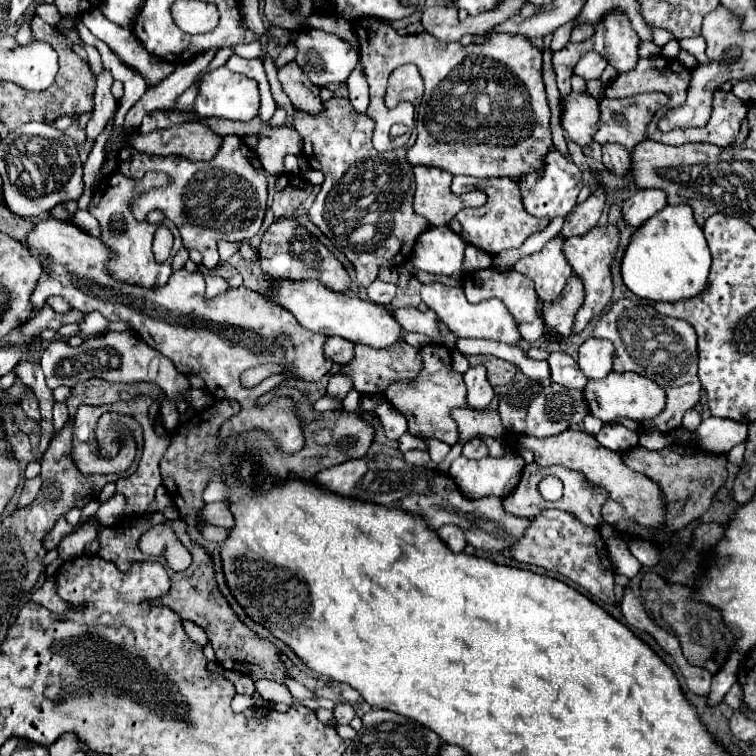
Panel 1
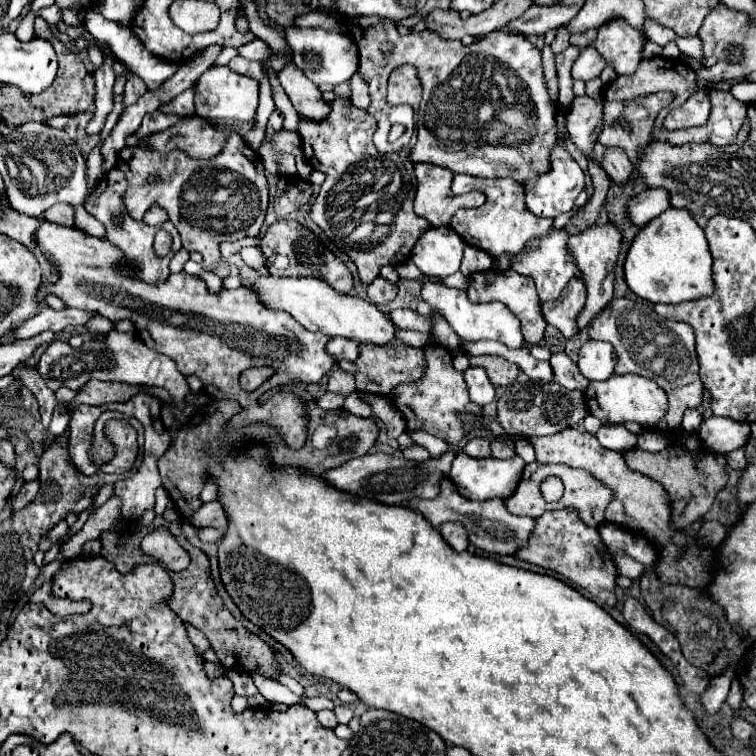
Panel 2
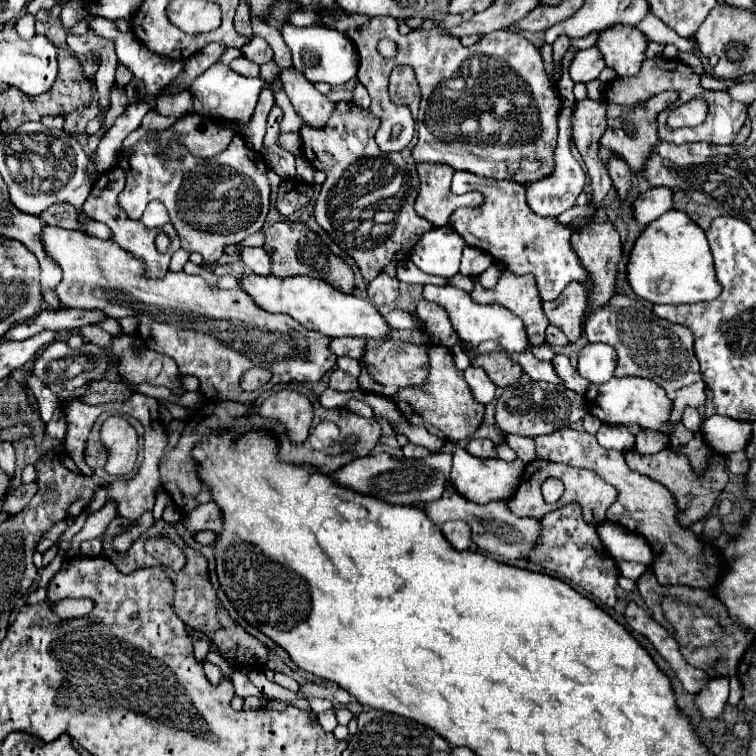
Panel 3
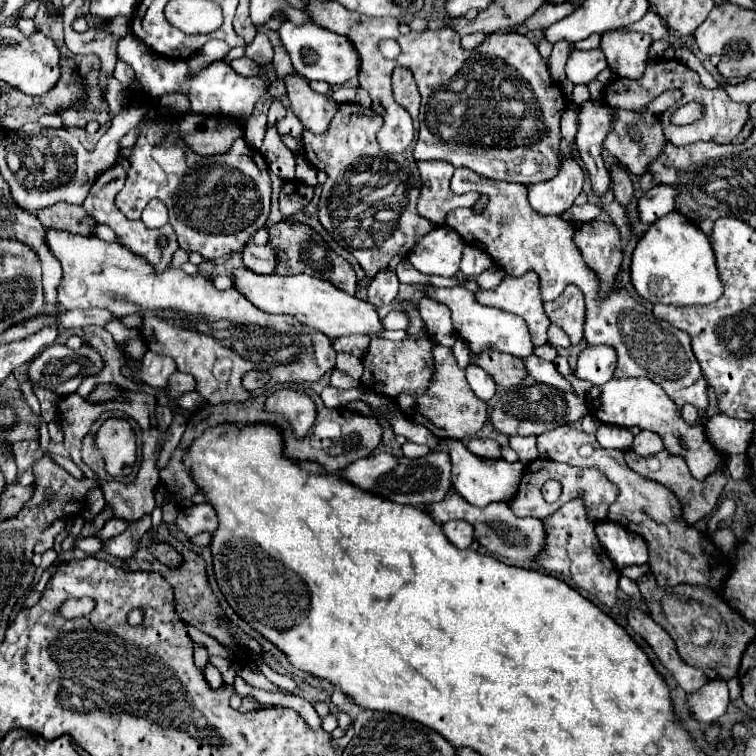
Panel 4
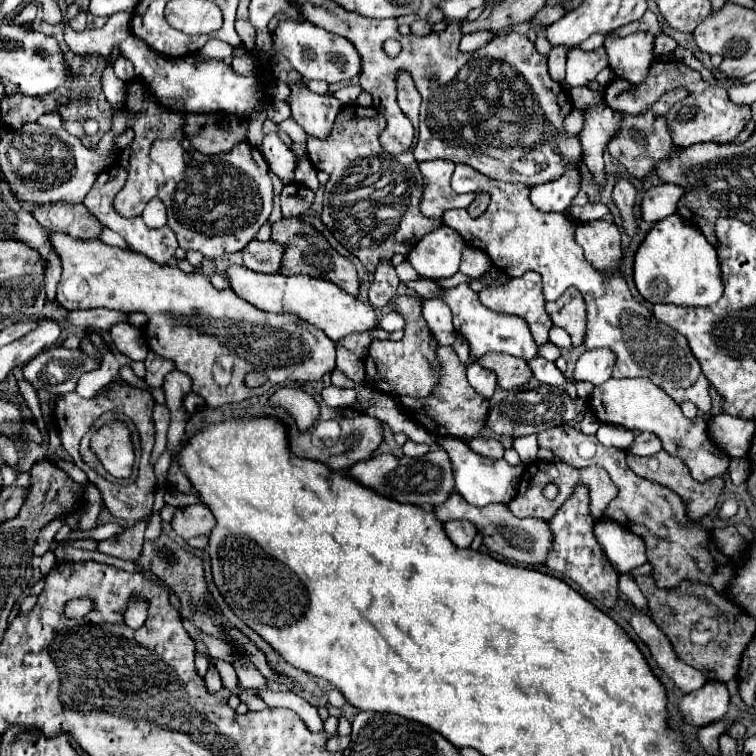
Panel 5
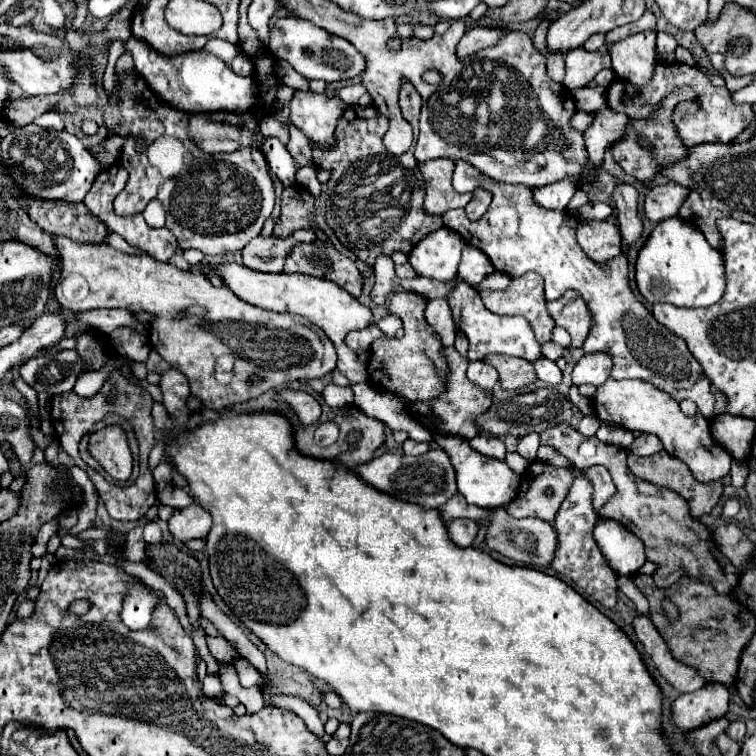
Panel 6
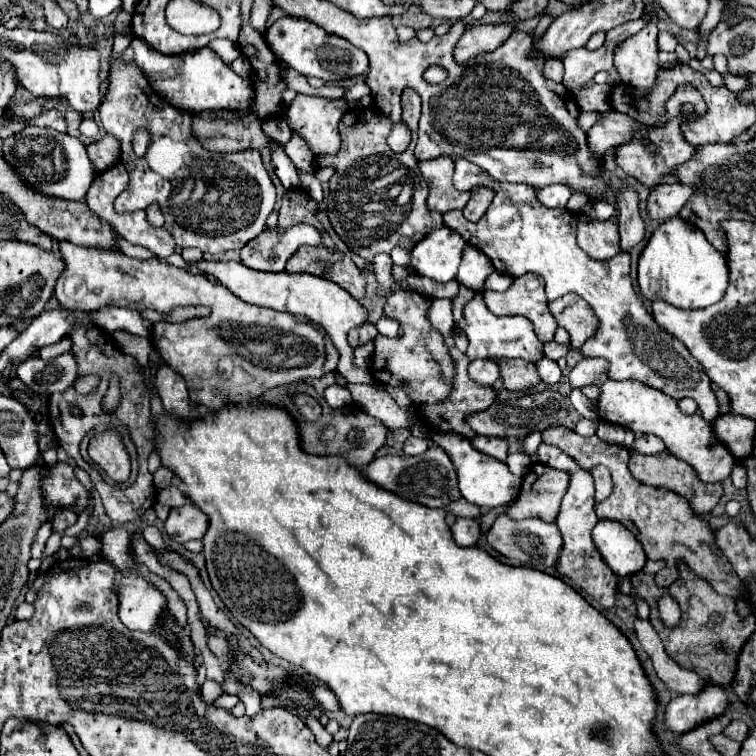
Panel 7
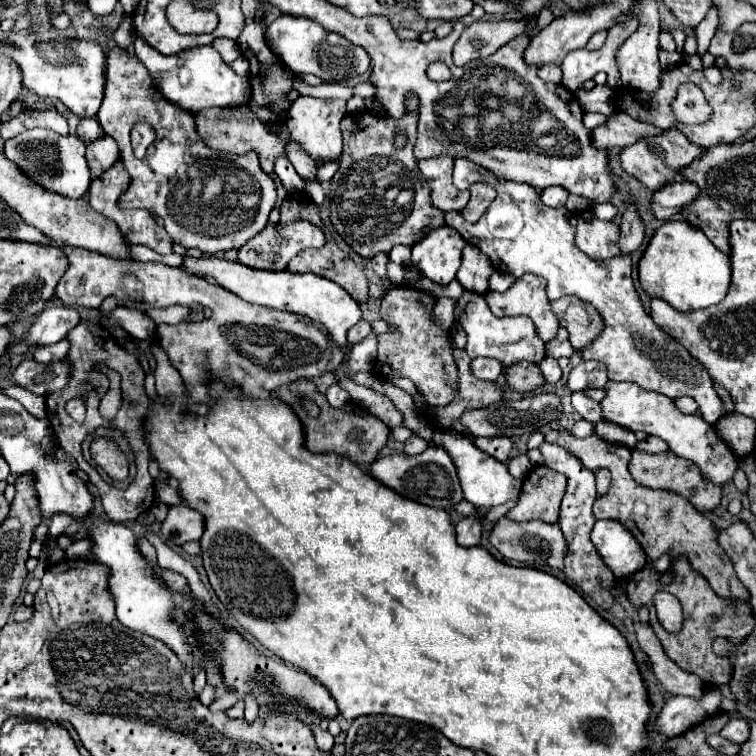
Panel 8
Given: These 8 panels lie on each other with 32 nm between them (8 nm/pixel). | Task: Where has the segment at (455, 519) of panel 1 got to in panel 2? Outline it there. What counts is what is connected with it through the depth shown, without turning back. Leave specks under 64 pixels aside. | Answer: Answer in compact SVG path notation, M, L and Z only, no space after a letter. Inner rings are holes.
M448 478L442 482L442 494L438 498L434 498L434 500L414 498L406 506L422 512L426 516L426 520L436 528L442 526L444 522L462 522L468 528L470 542L478 550L484 550L490 554L500 554L500 556L516 556L516 552L520 548L524 548L524 544L528 544L528 536L532 534L532 528L536 526L536 520L532 520L532 518L520 518L520 516L510 514L506 510L504 500L474 502L474 500L460 496L456 486Z

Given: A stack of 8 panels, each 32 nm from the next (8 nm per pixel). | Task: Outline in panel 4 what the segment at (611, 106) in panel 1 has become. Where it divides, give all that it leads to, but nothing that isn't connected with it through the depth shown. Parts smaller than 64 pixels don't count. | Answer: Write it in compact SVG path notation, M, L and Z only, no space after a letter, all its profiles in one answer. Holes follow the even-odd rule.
M668 90L664 94L660 94L654 102L650 102L650 106L644 112L626 112L626 110L612 110L614 114L614 124L612 124L612 132L608 134L604 148L618 160L622 162L622 166L636 174L642 176L644 172L648 172L648 166L652 164L652 160L656 160L664 146L668 144L668 140L664 140L664 130L662 130L662 122L660 116L678 100L682 98L680 90Z

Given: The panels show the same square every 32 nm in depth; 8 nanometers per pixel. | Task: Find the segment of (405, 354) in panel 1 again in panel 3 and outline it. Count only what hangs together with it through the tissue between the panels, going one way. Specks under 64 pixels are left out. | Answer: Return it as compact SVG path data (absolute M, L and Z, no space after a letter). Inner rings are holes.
M370 340L366 344L366 352L362 356L362 376L360 376L360 388L366 392L376 392L382 396L392 398L400 388L414 388L414 386L422 386L424 380L428 378L428 344L412 344L412 342L392 342L392 340ZM370 376L370 380L374 380L374 384L364 384L362 378Z

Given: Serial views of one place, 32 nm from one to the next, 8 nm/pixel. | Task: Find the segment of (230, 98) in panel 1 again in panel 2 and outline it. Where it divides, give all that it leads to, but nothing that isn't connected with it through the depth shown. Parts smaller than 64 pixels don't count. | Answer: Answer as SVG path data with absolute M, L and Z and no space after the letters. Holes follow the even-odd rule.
M212 66L194 84L196 114L202 118L208 118L208 120L224 118L224 120L250 122L258 108L258 88L260 88L258 80L236 74L228 66Z

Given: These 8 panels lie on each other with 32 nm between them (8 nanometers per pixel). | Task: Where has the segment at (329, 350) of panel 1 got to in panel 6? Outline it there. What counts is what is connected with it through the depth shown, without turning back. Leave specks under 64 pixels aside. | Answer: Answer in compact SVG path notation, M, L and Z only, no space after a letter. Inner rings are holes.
M370 324L368 328L362 328L362 330L356 330L356 332L350 332L346 336L346 344L354 350L354 352L364 352L364 348L368 348L376 338L382 338L384 334L378 330L376 324Z

